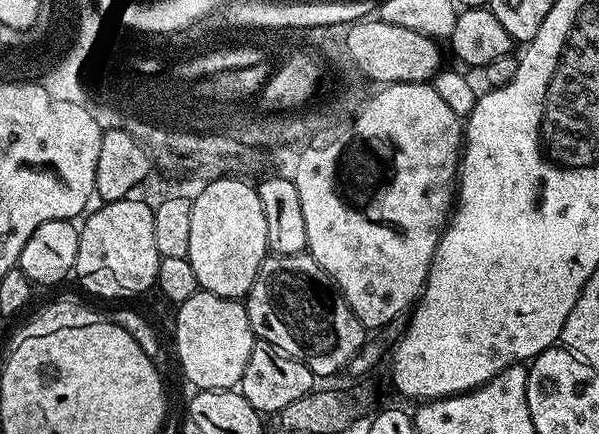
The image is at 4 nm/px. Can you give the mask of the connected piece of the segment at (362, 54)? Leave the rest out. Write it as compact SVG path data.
M368 20L360 29L353 30L352 37L349 38L350 47L353 49L354 57L361 62L364 67L367 79L370 83L392 84L394 82L423 82L428 83L433 80L438 71L442 69L441 50L436 41L419 32L411 32L411 28L399 28L390 22L380 20Z

